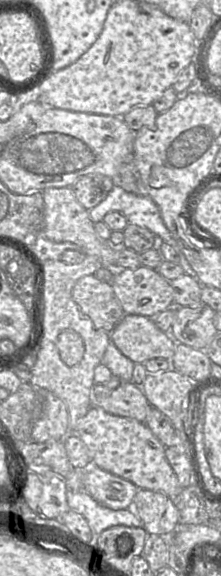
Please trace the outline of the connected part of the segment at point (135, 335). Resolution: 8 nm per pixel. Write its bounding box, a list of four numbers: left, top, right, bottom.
[110,314,176,364]

